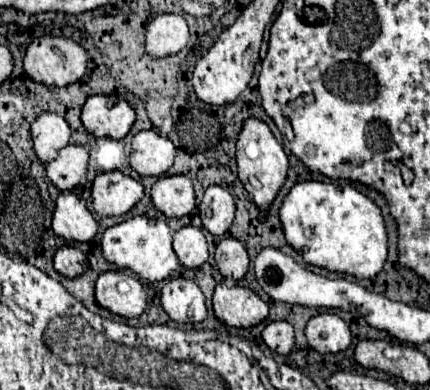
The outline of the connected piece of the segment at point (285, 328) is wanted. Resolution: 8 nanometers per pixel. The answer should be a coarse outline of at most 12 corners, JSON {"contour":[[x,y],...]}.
{"contour":[[271,322],[263,342],[277,354],[289,354],[295,336],[289,322]]}

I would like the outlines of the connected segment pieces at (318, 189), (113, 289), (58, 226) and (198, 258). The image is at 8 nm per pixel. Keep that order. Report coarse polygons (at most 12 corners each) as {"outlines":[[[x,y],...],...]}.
{"outlines":[[[299,182],[279,218],[307,264],[373,278],[381,208],[351,184]],[[119,270],[99,274],[99,306],[123,318],[147,308],[143,284]],[[59,194],[53,232],[89,242],[97,222],[81,194]],[[195,226],[175,232],[173,250],[185,268],[209,258],[207,238]]]}

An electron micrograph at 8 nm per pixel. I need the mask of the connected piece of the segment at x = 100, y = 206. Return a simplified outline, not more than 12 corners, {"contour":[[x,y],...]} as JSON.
{"contour":[[123,172],[93,180],[101,216],[127,214],[143,198],[143,184]]}

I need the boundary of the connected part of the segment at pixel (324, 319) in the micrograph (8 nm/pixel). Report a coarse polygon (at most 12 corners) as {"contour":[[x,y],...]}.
{"contour":[[337,314],[313,316],[309,346],[323,354],[347,350],[349,324]]}

